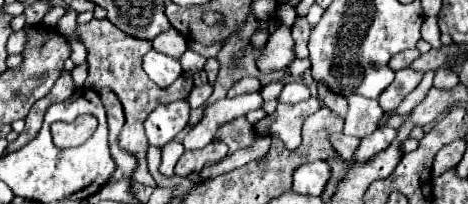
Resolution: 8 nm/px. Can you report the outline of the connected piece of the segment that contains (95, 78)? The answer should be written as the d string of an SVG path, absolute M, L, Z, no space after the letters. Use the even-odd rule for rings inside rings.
M107 18L105 20L91 20L87 24L77 24L77 34L79 34L79 40L83 42L83 46L87 48L87 64L89 64L89 76L85 80L85 86L91 88L91 90L101 90L101 88L109 88L113 90L123 108L125 108L125 126L119 134L119 146L131 154L137 156L139 160L139 166L133 174L133 180L139 182L139 184L145 184L145 186L151 186L155 188L157 182L153 180L153 176L149 174L147 170L147 162L145 162L145 150L147 150L147 138L145 138L145 130L143 130L143 122L145 118L159 106L159 104L167 104L167 102L173 102L173 100L183 100L189 96L191 88L193 88L193 82L191 82L191 76L189 74L183 74L181 78L177 78L173 82L171 88L159 88L155 82L149 80L149 76L145 74L143 66L141 66L141 58L145 52L149 52L151 48L151 42L147 40L141 40L141 38L133 38L125 32L121 32L117 26L113 26Z

